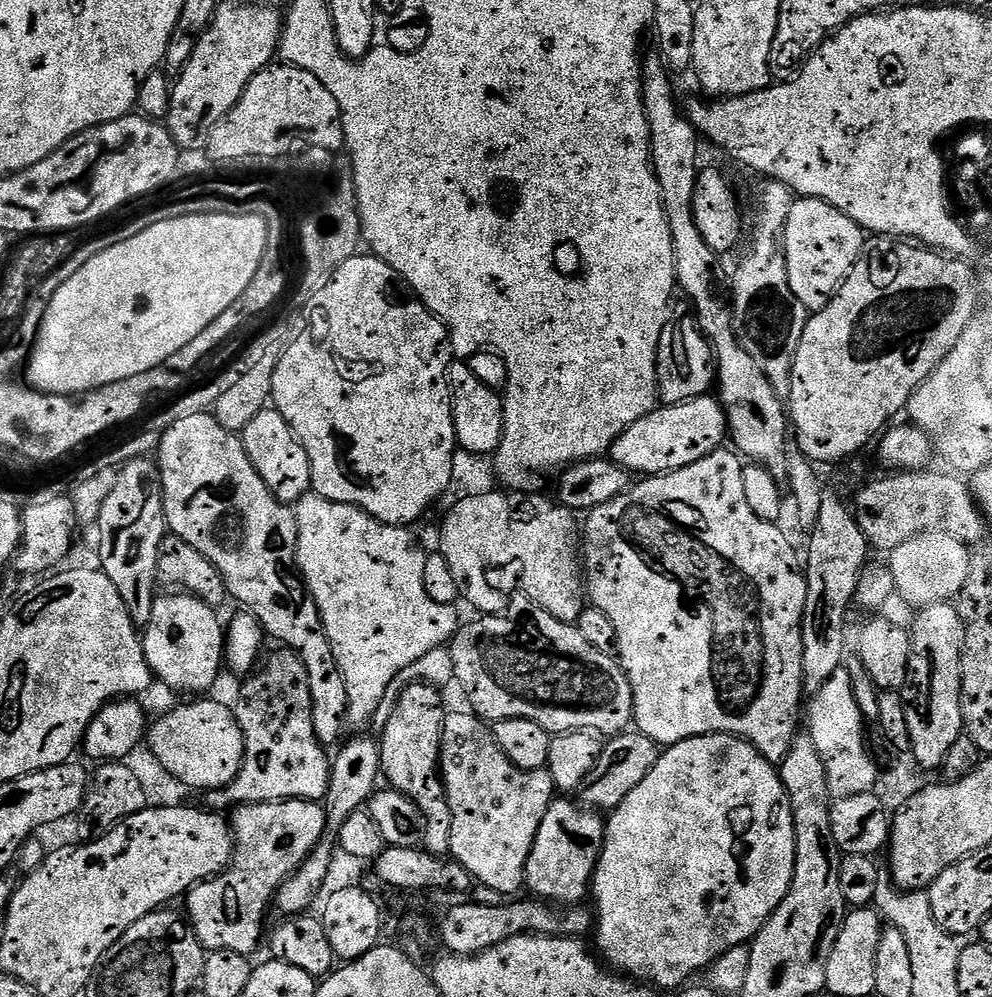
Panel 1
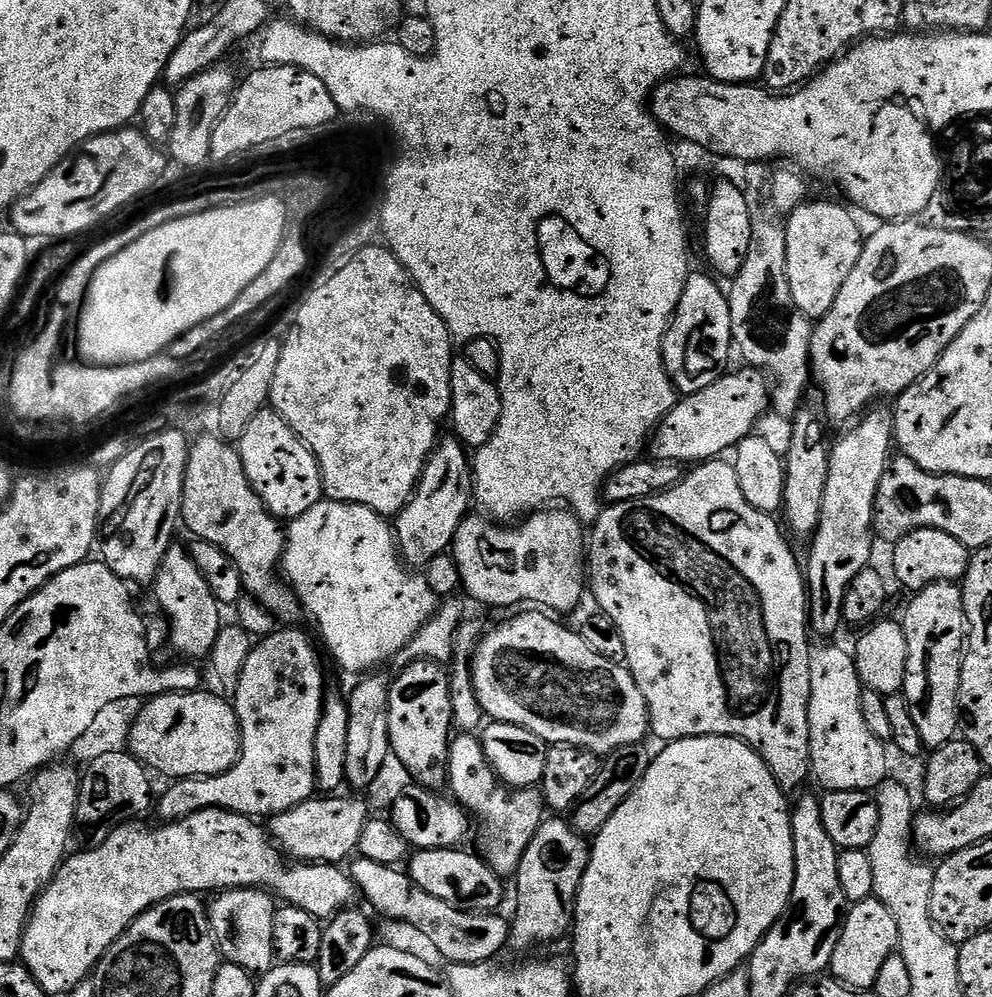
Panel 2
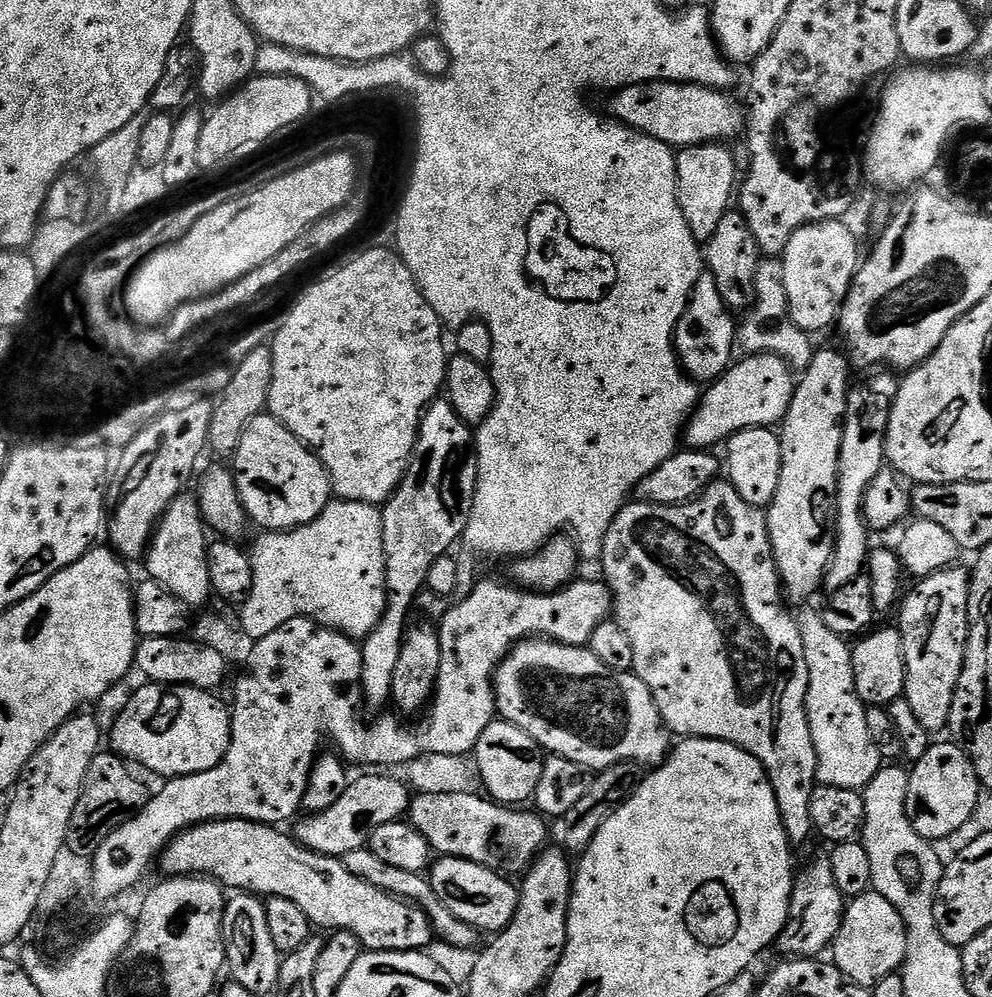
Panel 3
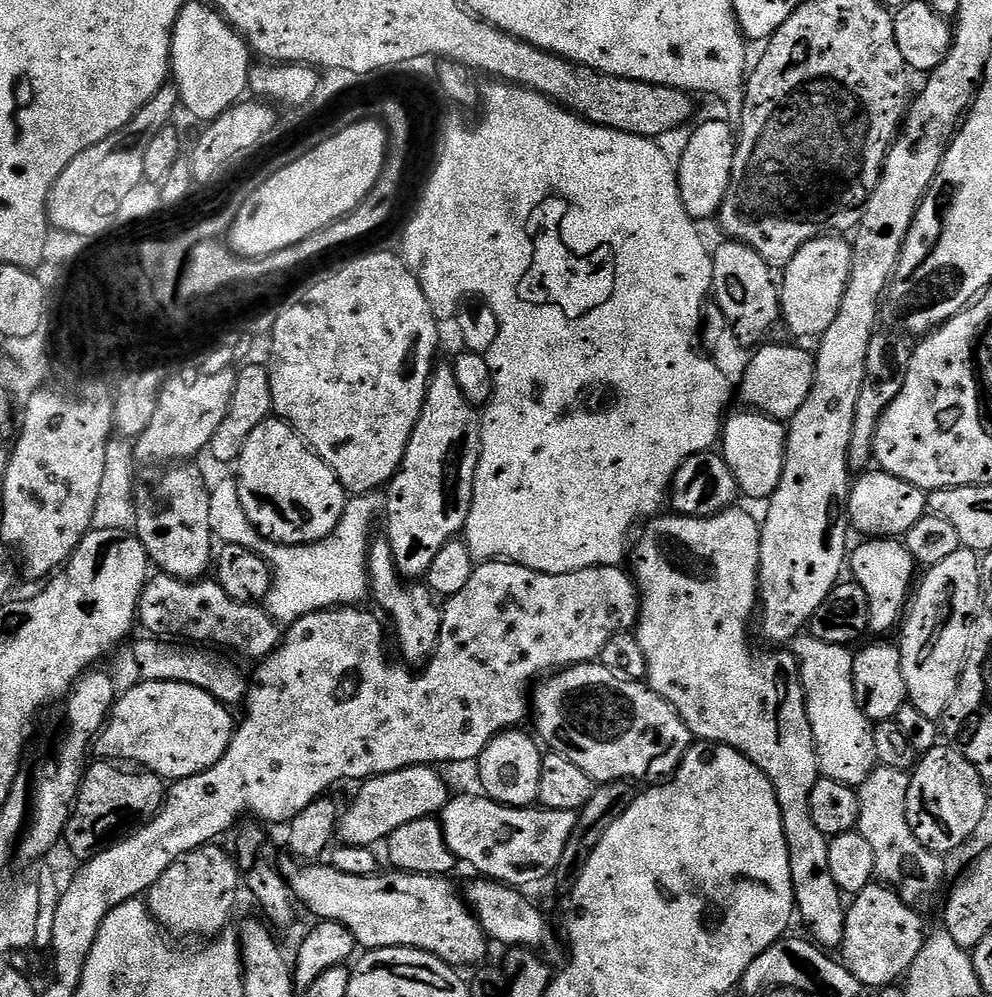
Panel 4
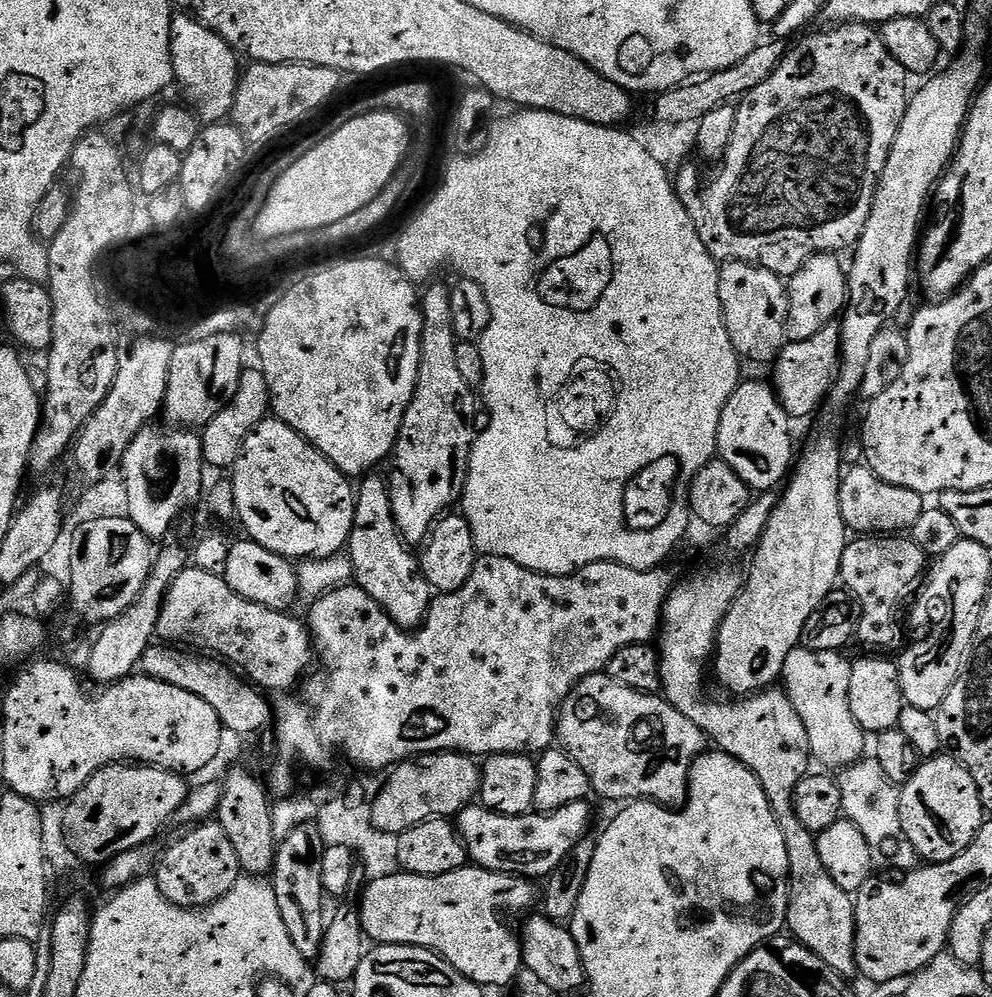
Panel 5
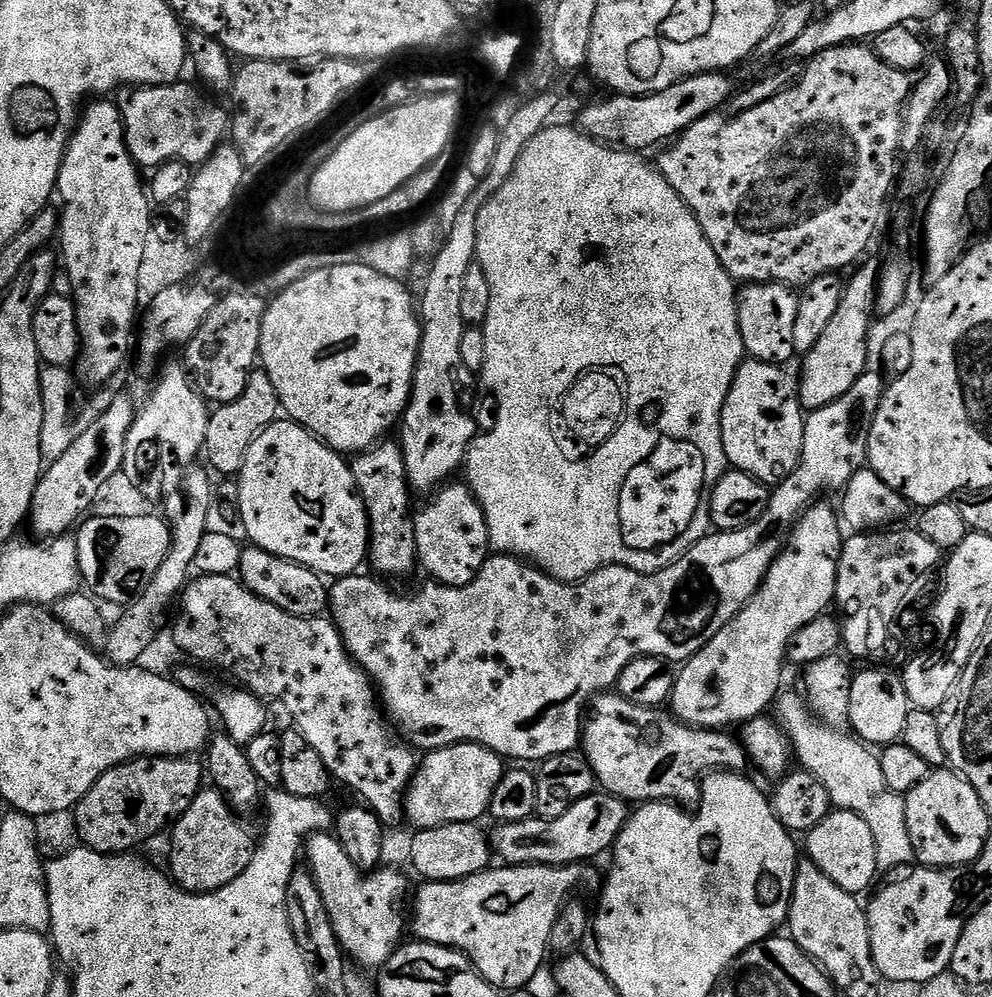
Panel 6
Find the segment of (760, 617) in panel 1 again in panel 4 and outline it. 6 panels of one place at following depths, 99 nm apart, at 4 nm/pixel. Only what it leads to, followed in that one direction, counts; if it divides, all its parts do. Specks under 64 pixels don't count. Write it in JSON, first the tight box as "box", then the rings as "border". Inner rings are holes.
{"box":[630,506,846,950],"border":[[[733,506],[727,508],[724,512],[719,512],[713,516],[681,516],[679,514],[660,514],[655,517],[644,528],[644,533],[640,537],[637,535],[634,540],[634,547],[630,552],[630,564],[632,560],[632,568],[630,567],[631,575],[634,577],[636,587],[640,589],[640,618],[636,622],[634,634],[638,638],[638,646],[642,646],[642,654],[646,654],[646,670],[648,675],[646,677],[646,683],[653,692],[657,692],[665,702],[680,715],[682,722],[686,722],[686,726],[692,731],[693,737],[697,741],[707,742],[709,744],[725,744],[730,746],[734,750],[738,750],[744,755],[750,762],[754,762],[754,766],[758,766],[758,770],[762,770],[762,774],[766,774],[766,778],[770,778],[770,786],[774,786],[774,794],[778,798],[778,806],[780,807],[780,813],[782,814],[782,830],[786,834],[786,850],[790,854],[790,878],[792,879],[792,889],[794,890],[794,898],[796,899],[795,911],[804,919],[804,924],[808,927],[807,935],[811,937],[813,941],[821,949],[833,950],[832,948],[839,949],[844,943],[844,918],[846,915],[846,900],[842,895],[840,888],[834,882],[834,874],[830,874],[830,850],[828,849],[829,837],[822,834],[822,830],[818,830],[818,826],[814,826],[814,818],[810,818],[810,790],[814,790],[816,781],[821,779],[820,775],[820,763],[818,762],[818,754],[816,753],[816,743],[814,742],[814,734],[810,730],[810,718],[808,717],[808,711],[806,710],[806,702],[804,701],[804,683],[800,680],[800,663],[796,661],[795,655],[788,650],[772,650],[776,652],[763,652],[760,648],[755,648],[752,645],[752,636],[748,633],[748,627],[753,627],[754,617],[758,612],[758,601],[760,599],[760,524],[758,520],[755,520],[748,512],[743,512],[740,506]]]}

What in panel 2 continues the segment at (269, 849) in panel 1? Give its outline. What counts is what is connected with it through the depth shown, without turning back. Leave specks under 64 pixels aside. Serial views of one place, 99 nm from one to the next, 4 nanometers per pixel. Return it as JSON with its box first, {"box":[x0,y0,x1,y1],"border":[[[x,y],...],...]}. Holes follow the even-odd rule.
{"box":[207,794,370,974],"border":[[[344,794],[320,799],[324,800],[304,800],[298,806],[271,817],[270,836],[285,857],[293,861],[339,865],[344,862],[340,860],[347,861],[359,849],[362,830],[370,819],[370,809],[363,799],[347,800]],[[229,888],[215,897],[213,904],[207,905],[208,921],[216,933],[216,943],[220,946],[220,955],[229,964],[237,964],[253,974],[263,974],[274,967],[272,951],[272,923],[277,905],[272,904],[273,897],[259,888]]]}

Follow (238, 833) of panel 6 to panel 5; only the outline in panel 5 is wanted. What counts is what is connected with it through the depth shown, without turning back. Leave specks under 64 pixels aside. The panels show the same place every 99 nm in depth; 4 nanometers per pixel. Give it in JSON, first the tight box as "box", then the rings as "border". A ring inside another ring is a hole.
{"box":[154,822,242,908],"border":[[[201,822],[185,832],[188,833],[181,840],[174,841],[165,850],[161,860],[159,857],[154,868],[154,879],[156,885],[162,890],[162,894],[166,894],[166,898],[177,904],[179,908],[204,908],[218,898],[222,898],[234,886],[234,882],[240,880],[242,873],[238,862],[238,850],[234,850],[226,830],[222,830],[218,822]]]}

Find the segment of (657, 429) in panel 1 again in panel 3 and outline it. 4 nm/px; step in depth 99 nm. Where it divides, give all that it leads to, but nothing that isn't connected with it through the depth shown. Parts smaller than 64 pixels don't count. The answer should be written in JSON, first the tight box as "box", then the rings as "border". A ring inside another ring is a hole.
{"box":[686,353,797,450],"border":[[[770,353],[748,354],[743,358],[745,360],[737,359],[723,376],[711,381],[703,389],[696,411],[692,413],[692,418],[686,425],[686,444],[689,449],[712,450],[715,449],[715,444],[723,445],[734,434],[747,428],[772,428],[779,425],[786,410],[790,410],[797,381],[793,367],[783,358]]]}

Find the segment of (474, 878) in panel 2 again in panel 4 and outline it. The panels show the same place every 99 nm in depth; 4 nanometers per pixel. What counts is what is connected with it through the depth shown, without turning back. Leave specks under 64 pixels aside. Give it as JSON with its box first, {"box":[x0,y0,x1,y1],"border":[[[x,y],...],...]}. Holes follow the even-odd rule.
{"box":[462,878,556,950],"border":[[[475,878],[462,888],[464,903],[472,910],[480,928],[489,941],[508,944],[509,949],[527,948],[529,950],[544,950],[556,944],[556,936],[548,925],[548,920],[523,896],[519,887],[502,884],[499,880]]]}

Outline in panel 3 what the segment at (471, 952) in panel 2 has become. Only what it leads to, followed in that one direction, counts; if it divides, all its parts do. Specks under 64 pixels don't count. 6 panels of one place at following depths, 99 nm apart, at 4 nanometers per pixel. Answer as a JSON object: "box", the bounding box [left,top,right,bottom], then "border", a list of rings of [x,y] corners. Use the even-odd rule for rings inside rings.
{"box":[342,847,478,948],"border":[[[369,847],[350,850],[350,854],[346,854],[342,859],[346,870],[350,870],[350,874],[354,874],[354,878],[362,878],[362,882],[370,882],[370,886],[382,890],[386,895],[396,896],[399,900],[423,910],[428,916],[428,921],[432,923],[435,935],[439,939],[441,936],[450,947],[472,948],[475,946],[476,939],[478,939],[476,928],[462,922],[462,918],[458,918],[454,914],[450,914],[450,910],[446,910],[446,906],[440,901],[438,894],[434,894],[431,879],[427,875],[390,866],[388,863],[382,862],[382,858],[378,858],[378,854],[374,854]]]}

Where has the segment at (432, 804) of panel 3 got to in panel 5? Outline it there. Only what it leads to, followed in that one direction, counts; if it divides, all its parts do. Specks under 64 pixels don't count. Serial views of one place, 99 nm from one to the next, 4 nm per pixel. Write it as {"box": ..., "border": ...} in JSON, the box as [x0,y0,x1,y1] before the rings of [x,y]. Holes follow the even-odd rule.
{"box":[458,800,594,878],"border":[[[588,800],[570,802],[557,812],[507,816],[492,812],[479,802],[460,811],[458,831],[468,848],[471,863],[491,872],[508,872],[512,876],[546,878],[566,858],[578,841],[585,839],[588,823],[594,820],[594,808]]]}

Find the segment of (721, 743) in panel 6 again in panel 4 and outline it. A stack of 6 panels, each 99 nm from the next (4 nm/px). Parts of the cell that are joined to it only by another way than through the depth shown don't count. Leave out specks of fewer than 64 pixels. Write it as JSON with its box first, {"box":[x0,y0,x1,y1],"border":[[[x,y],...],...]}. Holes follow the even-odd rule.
{"box":[530,662,694,785],"border":[[[598,662],[575,664],[545,675],[531,693],[530,712],[533,717],[536,715],[535,735],[545,745],[548,743],[551,751],[570,758],[574,766],[586,770],[597,785],[615,780],[663,782],[676,773],[682,758],[694,743],[692,731],[686,722],[682,722],[680,715],[647,683],[614,678],[614,674],[610,674],[610,670]]]}

